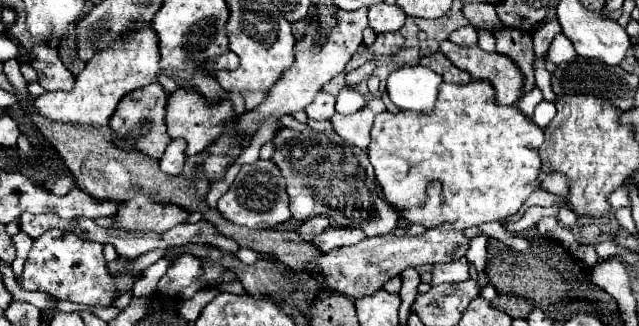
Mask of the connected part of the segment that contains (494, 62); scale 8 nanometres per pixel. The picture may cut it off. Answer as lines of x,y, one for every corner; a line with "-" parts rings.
450,40
440,44
452,64
468,70
472,80
490,80
496,86
496,102
516,104
524,94
524,74
512,62
512,58
498,52
484,52
478,44
460,46

